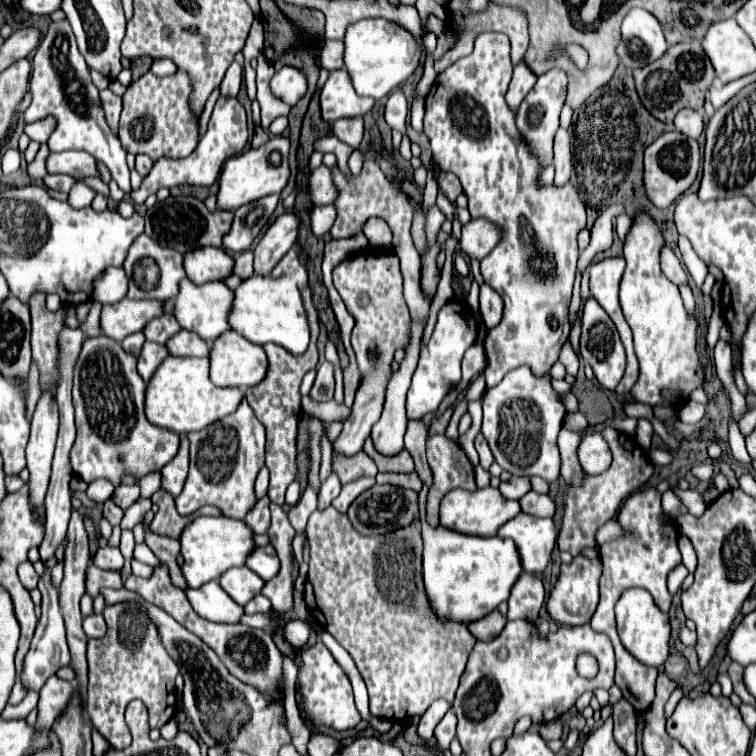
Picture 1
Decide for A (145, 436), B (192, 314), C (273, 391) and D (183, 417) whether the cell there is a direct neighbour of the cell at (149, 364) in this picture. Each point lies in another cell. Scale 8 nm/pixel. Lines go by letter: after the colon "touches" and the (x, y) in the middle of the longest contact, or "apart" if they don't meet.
A: touches (139, 373)
B: apart
C: apart
D: touches (157, 369)

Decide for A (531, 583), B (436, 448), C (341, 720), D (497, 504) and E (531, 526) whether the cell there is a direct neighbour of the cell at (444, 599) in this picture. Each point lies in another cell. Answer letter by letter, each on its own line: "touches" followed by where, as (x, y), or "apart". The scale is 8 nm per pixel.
A: touches (514, 586)
B: touches (426, 505)
C: apart
D: touches (466, 533)
E: touches (516, 547)

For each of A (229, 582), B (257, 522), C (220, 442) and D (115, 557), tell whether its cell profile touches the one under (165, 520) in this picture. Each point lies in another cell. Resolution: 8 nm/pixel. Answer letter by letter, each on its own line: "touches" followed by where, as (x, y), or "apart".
A: apart
B: apart
C: touches (195, 511)
D: apart

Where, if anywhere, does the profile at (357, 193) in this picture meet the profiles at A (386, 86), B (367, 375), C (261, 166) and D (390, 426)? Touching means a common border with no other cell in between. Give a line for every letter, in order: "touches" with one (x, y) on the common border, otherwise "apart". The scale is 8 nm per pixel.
A: apart
B: touches (403, 283)
C: apart
D: touches (418, 322)

